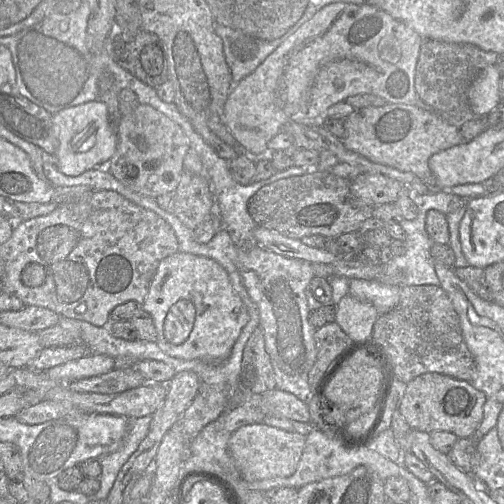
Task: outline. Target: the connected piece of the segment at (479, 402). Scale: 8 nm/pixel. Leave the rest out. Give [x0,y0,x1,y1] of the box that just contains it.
[398,373,487,438]

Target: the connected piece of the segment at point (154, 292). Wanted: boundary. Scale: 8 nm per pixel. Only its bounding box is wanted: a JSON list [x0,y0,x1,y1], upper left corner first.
[141,251,249,363]

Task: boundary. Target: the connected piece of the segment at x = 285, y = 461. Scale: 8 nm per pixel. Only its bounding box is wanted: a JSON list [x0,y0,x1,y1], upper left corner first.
[228,423,306,482]

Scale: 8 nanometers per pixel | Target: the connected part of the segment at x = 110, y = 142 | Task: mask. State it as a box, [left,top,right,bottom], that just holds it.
[53,99,118,176]

